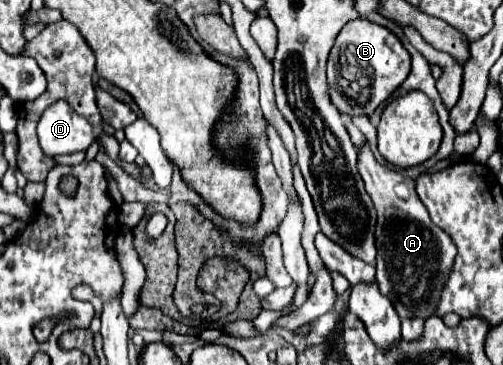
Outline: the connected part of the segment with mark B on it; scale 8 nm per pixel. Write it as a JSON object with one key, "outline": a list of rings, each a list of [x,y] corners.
{"outline":[[[358,18],[336,38],[336,44],[328,58],[328,84],[330,98],[342,114],[370,116],[378,104],[382,104],[410,74],[410,54],[402,46],[396,34],[388,28],[374,24],[366,18]]]}

